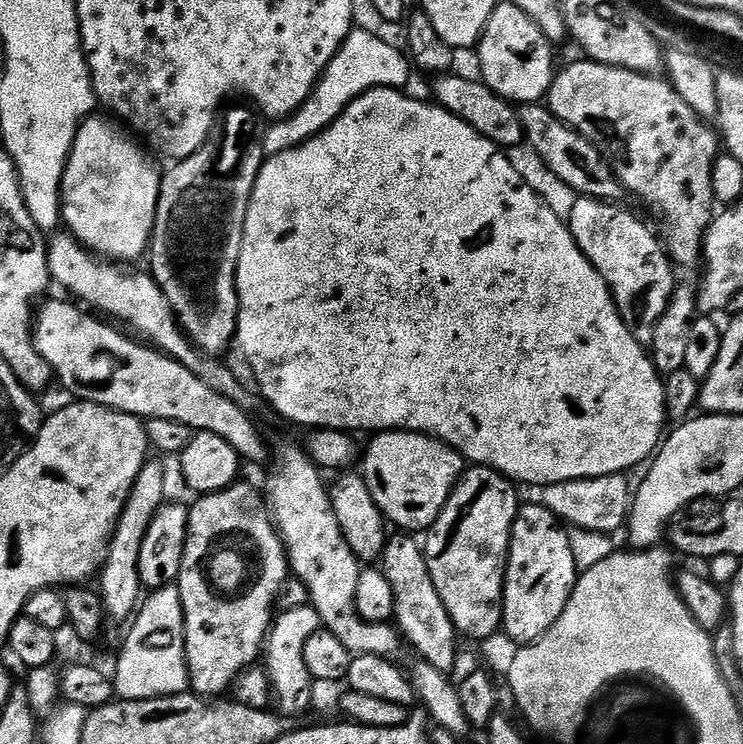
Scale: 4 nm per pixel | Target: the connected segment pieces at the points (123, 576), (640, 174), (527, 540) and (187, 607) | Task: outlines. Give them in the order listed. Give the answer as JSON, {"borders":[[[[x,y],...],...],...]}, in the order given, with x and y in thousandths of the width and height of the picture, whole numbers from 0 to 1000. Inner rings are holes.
{"borders":[[[[201,616],[194,620],[191,632],[186,632],[186,642],[180,642],[180,653],[175,659],[170,680],[159,696],[156,711],[151,714],[151,730],[145,733],[145,749],[140,753],[140,762],[132,774],[132,781],[135,780],[132,797],[140,809],[139,821],[147,829],[151,827],[156,833],[170,832],[168,835],[171,835],[184,821],[186,813],[191,806],[191,800],[188,801],[188,796],[191,797],[188,782],[188,741],[191,739],[191,728],[197,723],[197,712],[202,712],[202,702],[207,702],[207,691],[213,691],[213,685],[221,681],[227,671],[226,634],[221,630],[219,621],[222,622],[222,620],[219,617],[215,618]]],[[[781,78],[777,86],[770,86],[766,91],[755,90],[750,95],[743,103],[735,144],[756,165],[795,188],[813,206],[841,259],[852,258],[883,284],[883,290],[894,305],[891,327],[906,356],[915,359],[917,355],[921,360],[931,360],[937,355],[938,359],[948,341],[953,306],[957,305],[966,280],[961,223],[964,211],[972,204],[972,190],[965,173],[937,153],[923,137],[918,137],[918,126],[904,120],[898,106],[883,99],[803,86],[801,81],[790,78]]],[[[727,675],[707,676],[689,704],[684,735],[684,759],[678,773],[677,853],[684,853],[694,868],[728,860],[756,831],[762,809],[778,778],[773,743],[767,739],[766,711],[748,692]]],[[[319,648],[296,661],[281,661],[271,665],[265,672],[269,673],[253,683],[253,722],[250,723],[248,749],[242,762],[242,778],[240,781],[242,808],[248,821],[248,867],[250,868],[250,890],[253,891],[253,917],[257,929],[262,930],[265,935],[296,938],[314,923],[330,902],[341,897],[351,886],[353,878],[357,875],[357,862],[367,840],[369,813],[374,804],[374,796],[380,790],[380,785],[390,776],[390,759],[388,742],[382,738],[382,728],[377,724],[377,716],[373,715],[371,706],[366,702],[363,684],[351,657],[349,661],[339,651]]]]}

